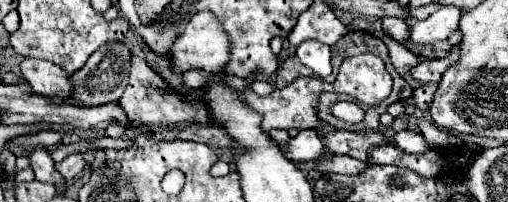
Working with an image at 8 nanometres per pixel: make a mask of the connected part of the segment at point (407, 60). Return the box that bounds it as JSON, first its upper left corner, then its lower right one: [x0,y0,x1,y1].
[374,30,422,88]

